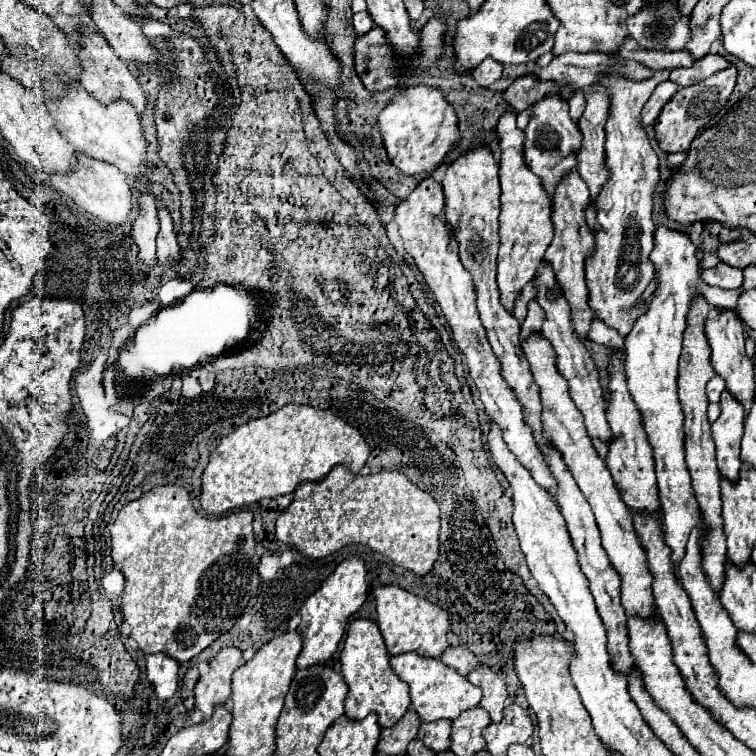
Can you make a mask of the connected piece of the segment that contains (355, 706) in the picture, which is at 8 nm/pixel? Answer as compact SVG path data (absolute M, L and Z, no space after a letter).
M353 619L349 623L347 639L341 651L341 663L341 673L349 687L345 699L345 715L351 719L365 719L365 715L375 711L379 715L381 727L393 727L409 709L409 689L407 683L401 681L391 669L389 653L377 623L369 619Z

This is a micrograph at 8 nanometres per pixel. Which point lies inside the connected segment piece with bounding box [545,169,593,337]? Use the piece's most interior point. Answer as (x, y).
(573, 240)

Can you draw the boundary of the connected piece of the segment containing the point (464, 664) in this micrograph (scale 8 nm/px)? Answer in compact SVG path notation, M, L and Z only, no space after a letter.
M459 645L459 647L449 647L443 655L441 655L441 661L449 667L453 667L457 673L461 675L467 675L473 667L479 665L477 657L473 651L469 651L467 647Z

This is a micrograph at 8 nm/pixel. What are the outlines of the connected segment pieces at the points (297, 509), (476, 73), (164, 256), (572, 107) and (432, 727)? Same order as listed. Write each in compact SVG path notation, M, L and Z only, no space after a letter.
M335 465L325 479L301 483L295 489L291 505L275 523L275 537L295 545L307 559L321 559L345 545L365 543L415 575L425 575L439 555L439 507L403 473L355 475Z
M485 59L485 61L481 61L475 69L473 69L473 77L475 77L475 81L479 83L479 85L483 85L483 87L489 87L491 83L495 83L499 77L501 77L501 71L503 71L503 65L501 63L497 63L495 59Z
M159 205L159 235L157 235L157 259L161 265L171 265L175 259L179 259L179 243L177 243L177 235L173 231L173 221L169 211L165 211L163 205Z
M575 91L573 97L569 97L569 115L577 121L581 117L583 109L585 109L585 97L581 91Z
M439 719L433 723L421 723L419 735L417 735L429 749L433 751L447 751L449 749L449 739L451 739L451 721Z

